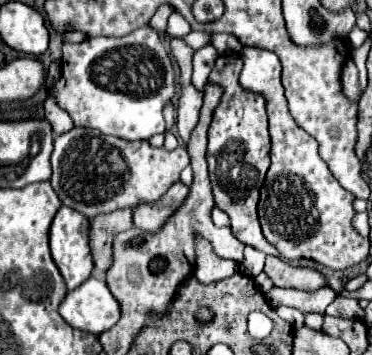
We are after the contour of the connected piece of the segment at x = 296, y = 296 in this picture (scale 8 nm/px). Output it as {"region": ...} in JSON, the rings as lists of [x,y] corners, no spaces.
{"region":[[[273,287],[265,293],[271,305],[289,305],[301,313],[325,313],[327,305],[337,297],[331,287],[321,287],[317,291],[299,291],[299,289],[279,289]]]}

